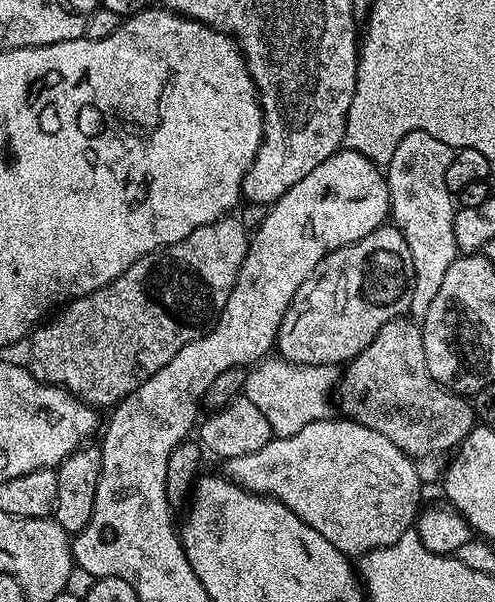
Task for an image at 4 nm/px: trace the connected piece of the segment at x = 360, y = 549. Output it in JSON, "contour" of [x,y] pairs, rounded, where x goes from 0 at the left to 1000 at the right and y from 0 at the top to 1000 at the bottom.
{"contour":[[[687,694],[638,698],[612,714],[586,724],[564,724],[539,734],[523,748],[507,754],[477,757],[455,764],[451,789],[501,817],[519,824],[547,824],[554,831],[572,834],[628,880],[653,887],[669,907],[697,919],[707,927],[727,927],[749,914],[788,910],[818,884],[836,875],[853,842],[851,811],[855,799],[842,786],[836,759],[824,757],[798,734],[774,728],[758,714],[715,698]]]}

